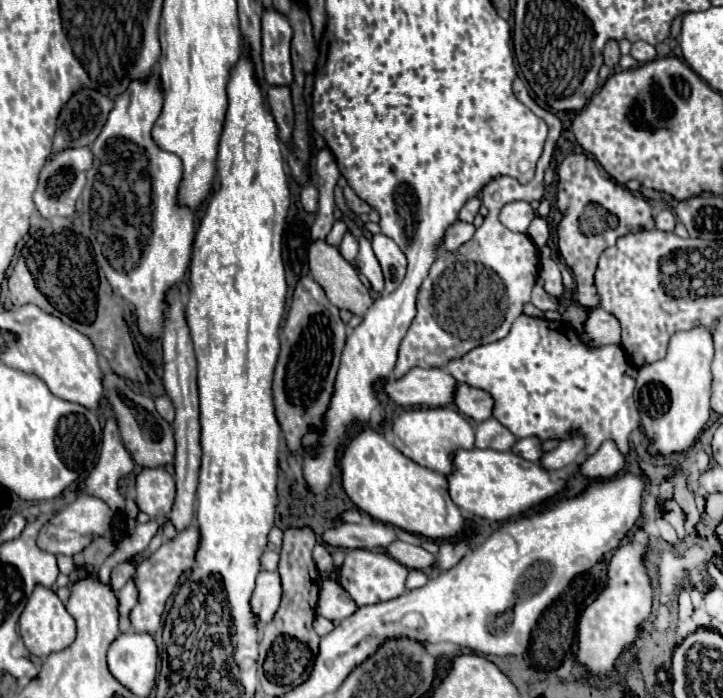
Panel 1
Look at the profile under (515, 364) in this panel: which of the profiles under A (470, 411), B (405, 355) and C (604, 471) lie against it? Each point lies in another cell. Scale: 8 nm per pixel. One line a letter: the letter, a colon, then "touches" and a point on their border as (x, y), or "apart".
A: touches (483, 390)
B: touches (485, 343)
C: touches (606, 441)

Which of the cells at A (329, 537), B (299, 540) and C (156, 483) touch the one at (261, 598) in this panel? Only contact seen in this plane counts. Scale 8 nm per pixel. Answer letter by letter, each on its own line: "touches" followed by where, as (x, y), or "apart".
A: apart
B: touches (280, 597)
C: apart

